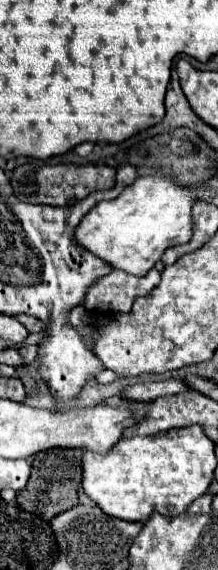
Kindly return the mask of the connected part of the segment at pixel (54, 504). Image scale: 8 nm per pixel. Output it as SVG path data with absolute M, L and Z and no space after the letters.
M49 449L43 453L37 453L33 465L31 465L31 477L23 493L17 493L17 503L21 509L51 521L55 515L63 513L69 507L75 507L77 491L81 487L81 451L79 449Z

